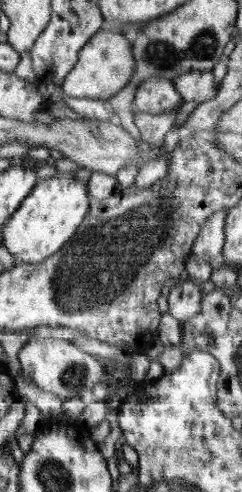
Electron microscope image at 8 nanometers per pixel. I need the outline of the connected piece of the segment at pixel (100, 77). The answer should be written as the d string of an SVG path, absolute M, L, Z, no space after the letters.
M104 26L82 46L82 50L78 52L78 62L64 76L60 88L70 98L96 98L102 102L112 94L120 92L128 84L130 76L134 74L134 68L136 68L134 52L124 34Z

